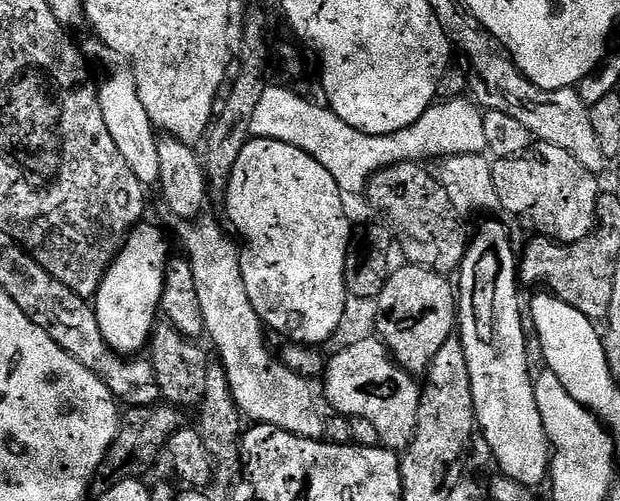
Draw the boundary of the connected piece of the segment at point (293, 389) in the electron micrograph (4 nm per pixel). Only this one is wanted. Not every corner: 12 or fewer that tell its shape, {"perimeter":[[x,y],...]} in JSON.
{"perimeter":[[183,225],[206,334],[248,422],[325,437],[311,384],[266,347],[237,245]]}

